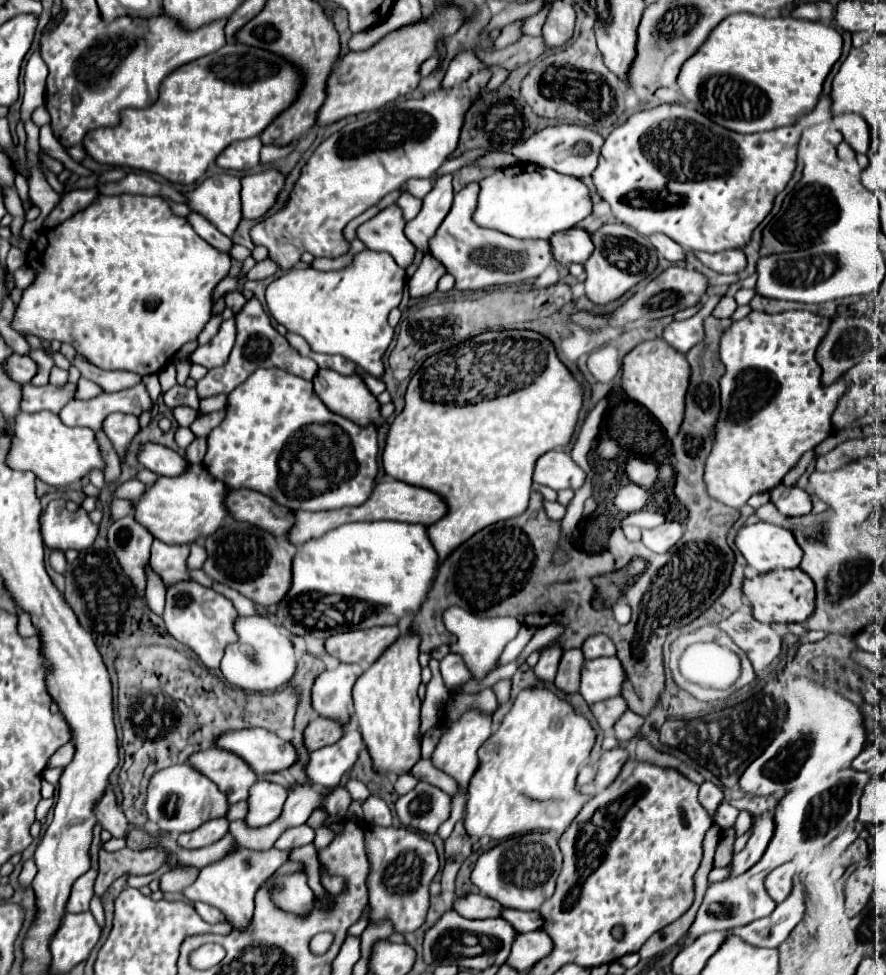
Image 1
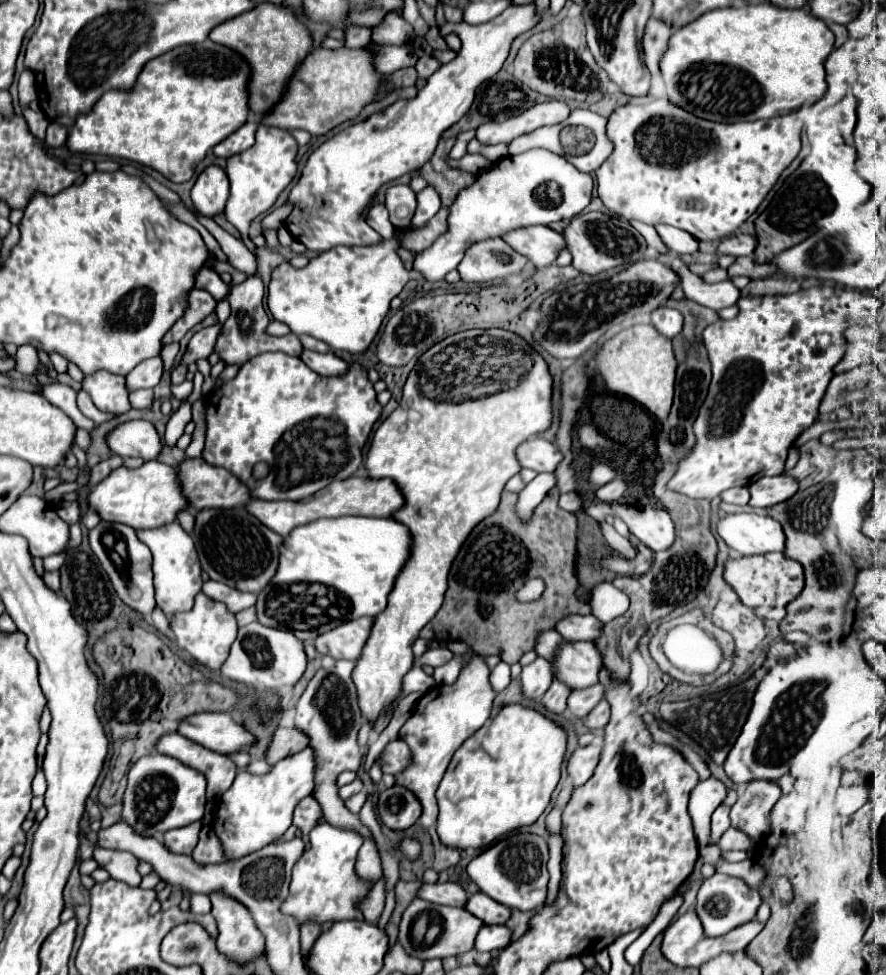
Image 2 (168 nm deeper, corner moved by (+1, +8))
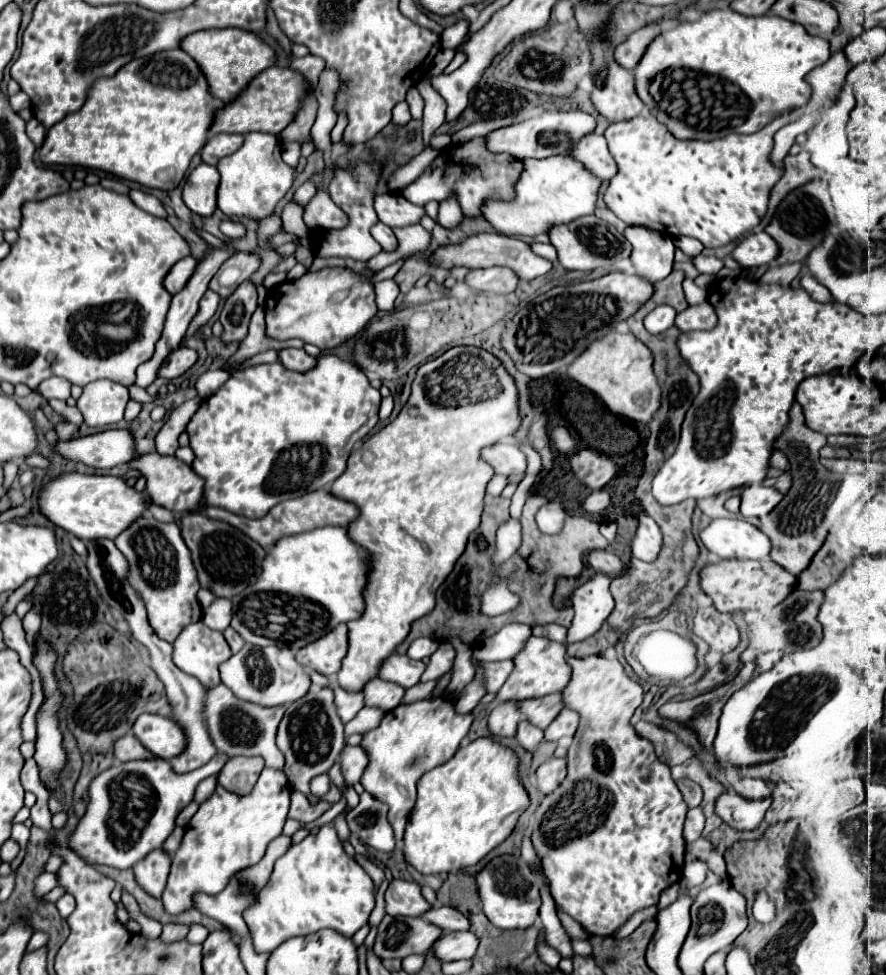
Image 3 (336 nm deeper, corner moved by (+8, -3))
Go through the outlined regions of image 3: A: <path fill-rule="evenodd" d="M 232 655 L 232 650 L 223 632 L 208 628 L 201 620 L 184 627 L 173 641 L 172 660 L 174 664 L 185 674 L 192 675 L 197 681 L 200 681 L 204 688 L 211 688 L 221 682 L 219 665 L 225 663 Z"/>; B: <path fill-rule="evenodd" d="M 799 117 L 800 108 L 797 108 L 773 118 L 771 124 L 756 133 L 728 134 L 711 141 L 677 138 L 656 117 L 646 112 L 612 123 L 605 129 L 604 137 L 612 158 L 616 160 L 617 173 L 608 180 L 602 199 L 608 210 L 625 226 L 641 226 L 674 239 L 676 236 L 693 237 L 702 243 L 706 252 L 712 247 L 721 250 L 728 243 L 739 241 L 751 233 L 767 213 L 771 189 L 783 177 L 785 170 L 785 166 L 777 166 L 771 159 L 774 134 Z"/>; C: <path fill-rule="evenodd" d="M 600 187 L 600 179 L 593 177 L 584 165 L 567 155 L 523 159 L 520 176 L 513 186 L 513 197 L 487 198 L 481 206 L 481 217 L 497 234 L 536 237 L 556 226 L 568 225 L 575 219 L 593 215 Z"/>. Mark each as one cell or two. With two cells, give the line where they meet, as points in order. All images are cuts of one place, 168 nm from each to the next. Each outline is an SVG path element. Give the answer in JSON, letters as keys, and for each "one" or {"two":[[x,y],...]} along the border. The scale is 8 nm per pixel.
{"A":"one","B":"one","C":"one"}

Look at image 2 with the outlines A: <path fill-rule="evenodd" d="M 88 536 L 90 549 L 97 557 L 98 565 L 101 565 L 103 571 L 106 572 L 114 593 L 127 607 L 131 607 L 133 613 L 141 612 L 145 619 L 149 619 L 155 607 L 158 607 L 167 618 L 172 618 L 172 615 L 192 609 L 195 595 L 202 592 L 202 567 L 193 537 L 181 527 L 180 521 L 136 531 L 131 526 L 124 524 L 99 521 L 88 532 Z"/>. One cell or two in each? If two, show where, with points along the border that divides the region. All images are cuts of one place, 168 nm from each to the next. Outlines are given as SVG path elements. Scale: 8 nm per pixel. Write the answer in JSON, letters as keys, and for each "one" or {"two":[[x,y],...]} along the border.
{"A":{"two":[[136,531],[136,536],[147,547],[151,555],[153,596],[156,606]]}}

